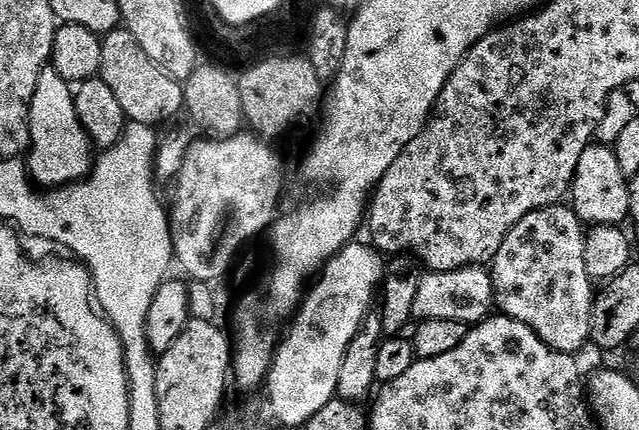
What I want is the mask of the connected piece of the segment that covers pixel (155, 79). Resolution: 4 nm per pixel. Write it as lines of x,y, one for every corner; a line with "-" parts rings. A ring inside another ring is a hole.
120,26
106,33
102,42
98,79
103,80
109,90
113,90
117,103
130,123
160,126
166,120
173,119
178,112
184,111
183,84
173,79
164,68
157,66
157,62
145,54
141,42
137,42
131,32

